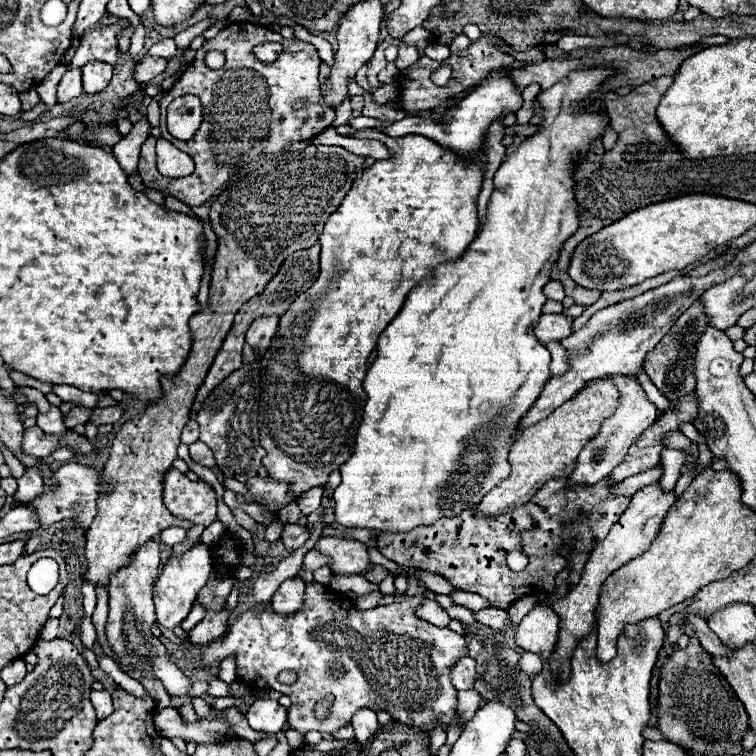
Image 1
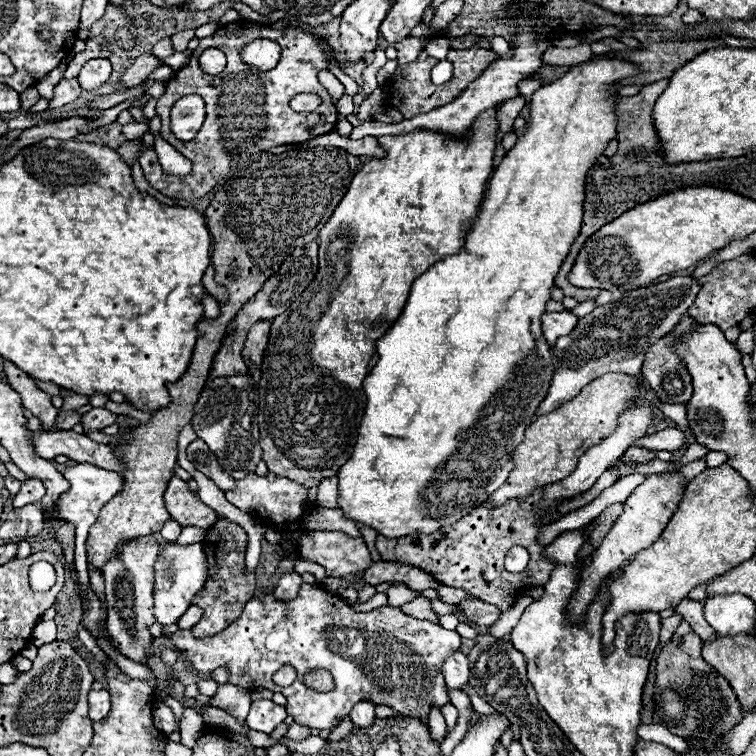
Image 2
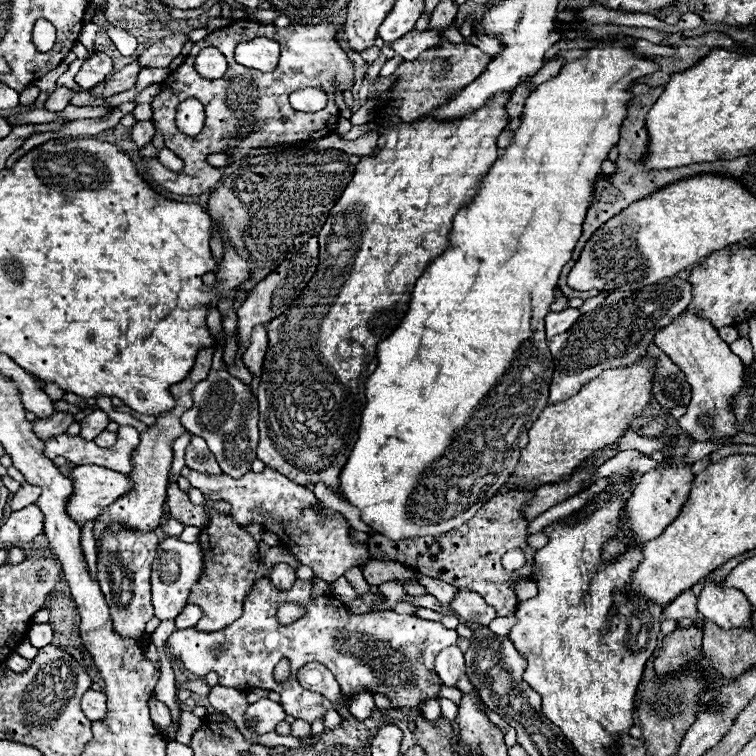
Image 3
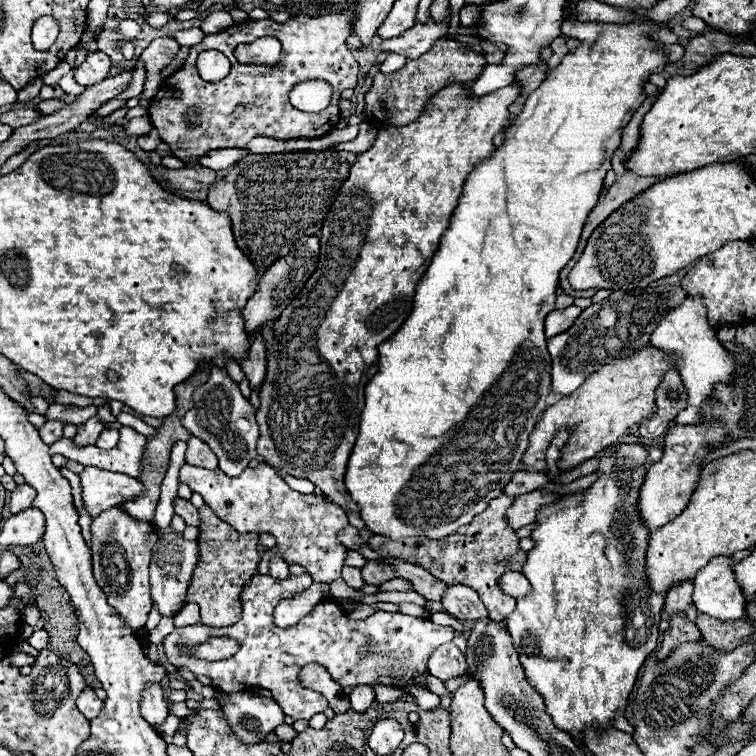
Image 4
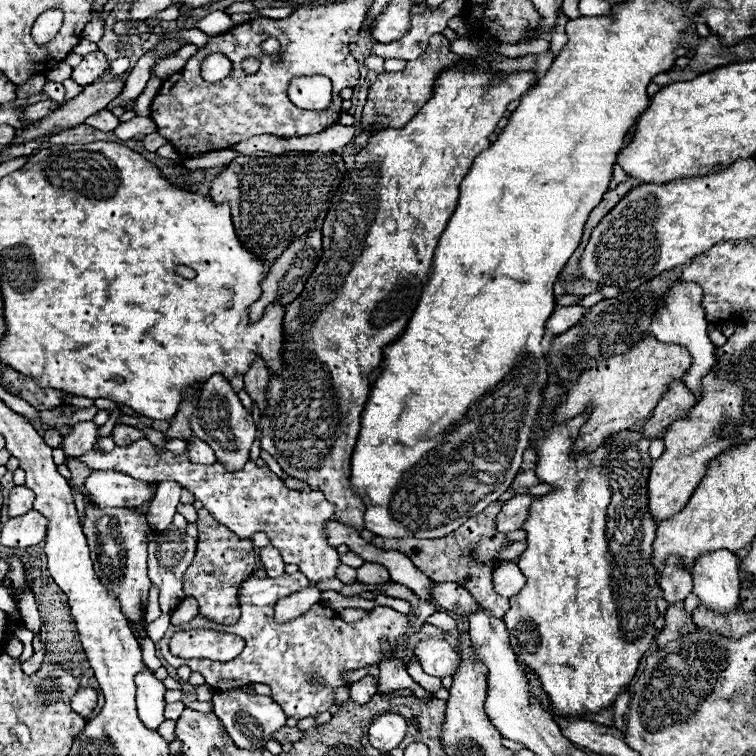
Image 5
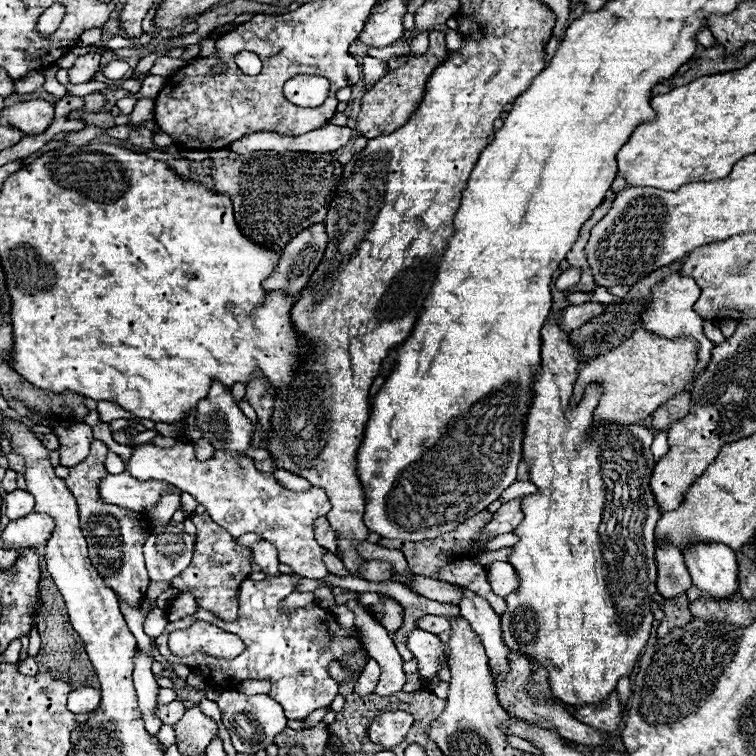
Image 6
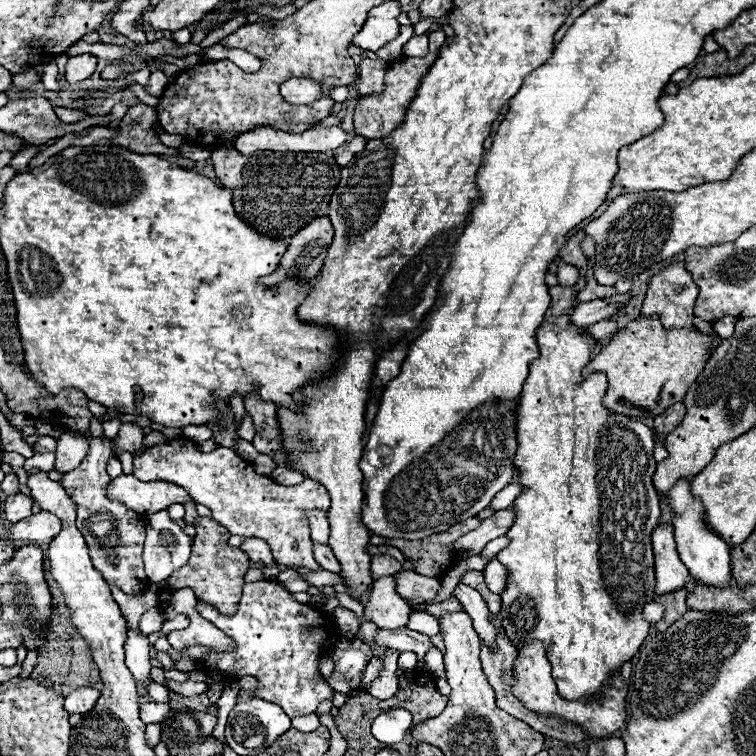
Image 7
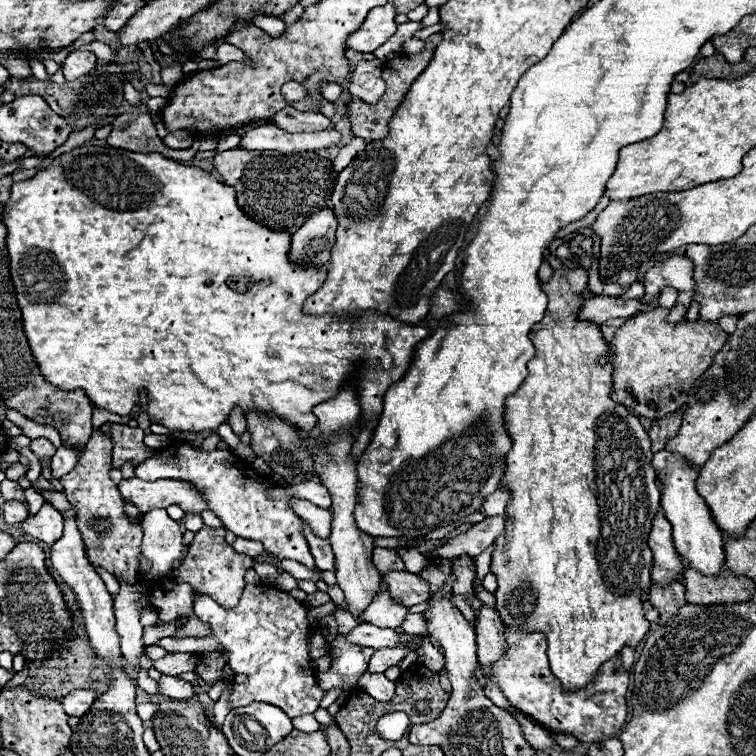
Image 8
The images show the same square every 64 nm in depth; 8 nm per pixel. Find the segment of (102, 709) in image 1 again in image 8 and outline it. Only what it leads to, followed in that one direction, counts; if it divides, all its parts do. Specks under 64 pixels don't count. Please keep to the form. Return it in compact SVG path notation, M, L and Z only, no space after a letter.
M72 690L72 692L62 700L64 712L66 712L68 716L80 718L80 716L84 716L84 714L90 710L90 706L94 704L96 696L98 696L98 694L96 694L94 690Z

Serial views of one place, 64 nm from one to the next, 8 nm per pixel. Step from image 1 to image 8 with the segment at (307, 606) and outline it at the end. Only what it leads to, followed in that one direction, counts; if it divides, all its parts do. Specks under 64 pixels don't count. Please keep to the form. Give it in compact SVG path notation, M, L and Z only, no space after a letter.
M254 584L254 586L244 588L240 602L232 610L226 610L218 602L214 602L210 596L200 594L198 600L194 602L194 614L198 616L200 622L204 622L212 628L210 636L204 636L204 638L174 638L174 636L168 636L168 638L162 638L158 642L158 646L162 646L166 652L212 652L216 648L224 650L228 654L230 668L238 674L248 676L246 684L238 684L238 682L232 684L230 708L248 706L252 702L266 702L266 704L282 708L290 718L316 712L324 692L320 690L320 686L314 680L312 660L310 660L310 652L308 652L308 632L312 628L310 628L310 622L306 620L306 606L304 604L290 598L282 590L272 588L270 584Z

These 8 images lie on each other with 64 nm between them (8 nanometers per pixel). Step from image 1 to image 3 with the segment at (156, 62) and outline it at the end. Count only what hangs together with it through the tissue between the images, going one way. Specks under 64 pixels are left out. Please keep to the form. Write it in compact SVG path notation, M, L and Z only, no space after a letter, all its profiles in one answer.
M132 62L132 64L124 66L120 72L112 74L108 80L104 80L104 82L98 84L98 86L94 86L94 88L90 90L90 96L92 96L92 98L108 98L108 96L114 96L114 94L120 94L120 92L124 92L124 90L134 88L136 76L138 76L140 70L142 70L142 68L140 68L138 62Z

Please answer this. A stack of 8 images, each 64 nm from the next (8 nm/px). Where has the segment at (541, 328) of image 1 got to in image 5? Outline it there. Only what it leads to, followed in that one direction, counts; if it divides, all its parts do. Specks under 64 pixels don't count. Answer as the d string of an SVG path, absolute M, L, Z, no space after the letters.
M562 306L552 312L546 328L550 334L556 336L556 334L566 332L568 328L576 326L586 316L586 312L588 312L588 308L584 308L584 306Z

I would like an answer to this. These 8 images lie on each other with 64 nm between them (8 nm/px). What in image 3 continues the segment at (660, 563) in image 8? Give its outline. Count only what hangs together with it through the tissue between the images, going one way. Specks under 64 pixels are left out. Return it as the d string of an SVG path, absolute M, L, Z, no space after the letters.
M684 590L680 592L680 596L676 596L662 612L664 620L680 620L680 618L694 618L696 620L696 626L702 628L702 618L696 610L696 596L692 594L692 590Z

